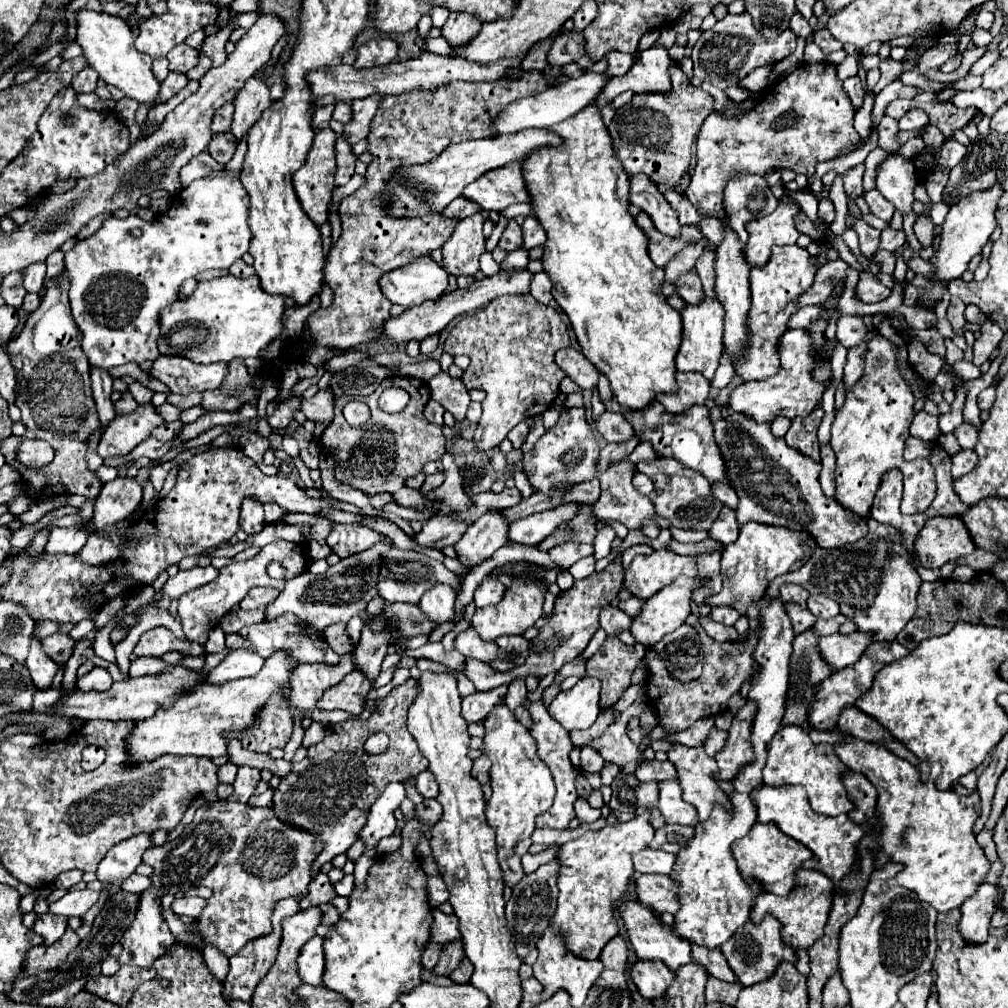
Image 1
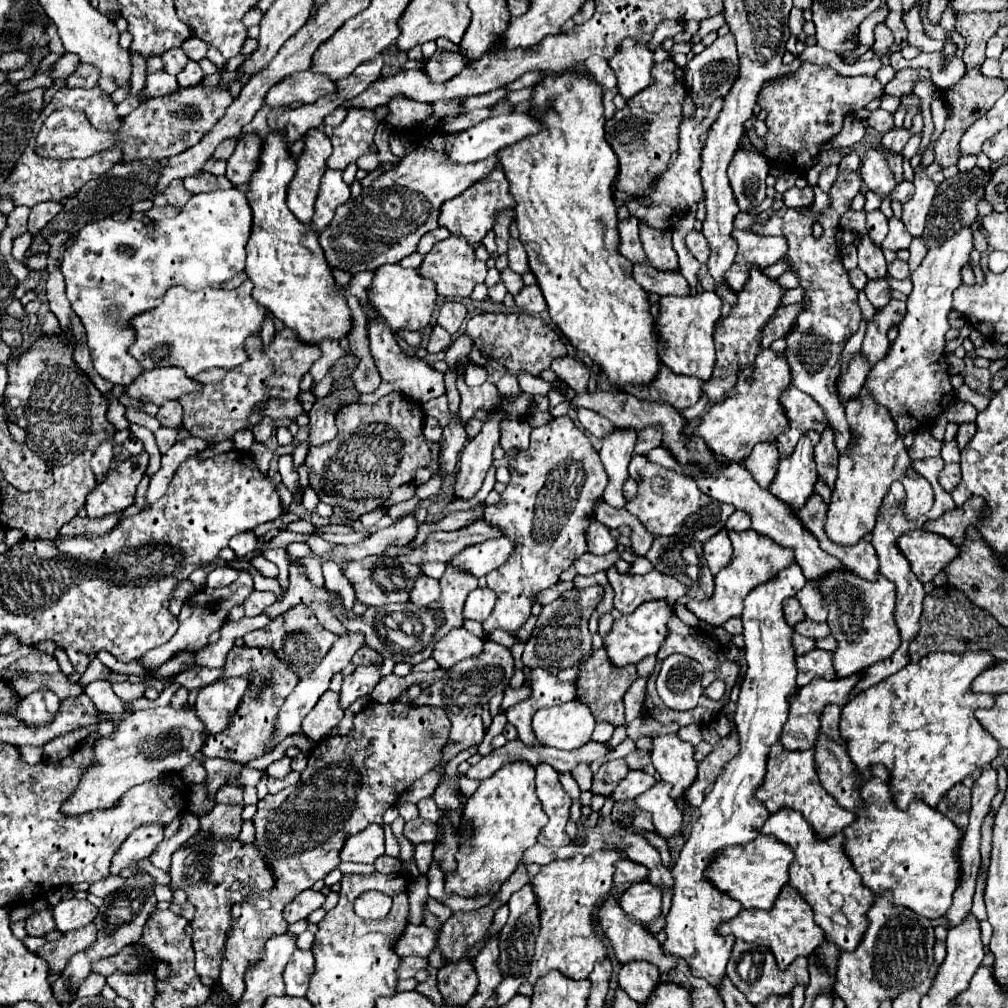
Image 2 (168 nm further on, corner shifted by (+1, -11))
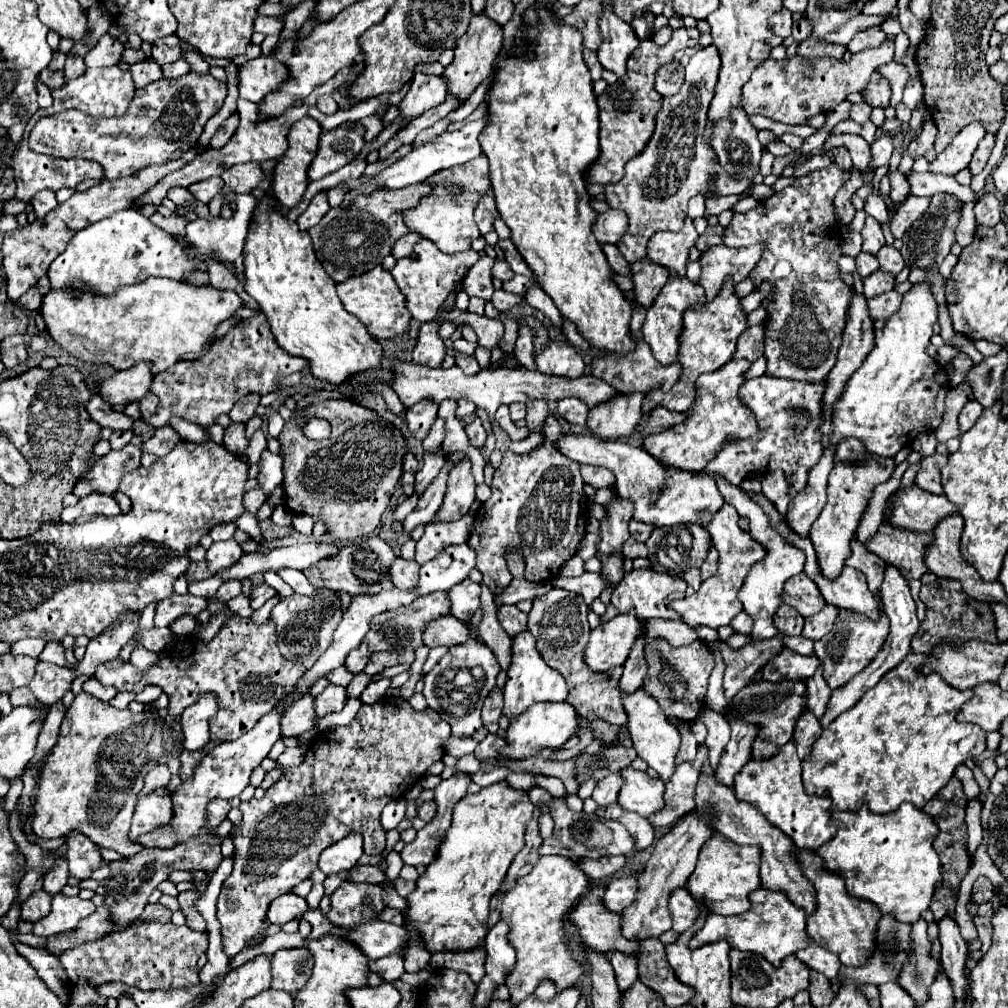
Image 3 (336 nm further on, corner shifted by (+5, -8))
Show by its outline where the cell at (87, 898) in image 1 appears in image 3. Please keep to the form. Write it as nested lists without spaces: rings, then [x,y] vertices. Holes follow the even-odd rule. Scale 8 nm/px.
[[[56,893],[52,897],[52,911],[34,923],[32,933],[42,937],[64,933],[68,929],[74,929],[84,917],[92,915],[94,911],[96,911],[96,905],[92,901]]]

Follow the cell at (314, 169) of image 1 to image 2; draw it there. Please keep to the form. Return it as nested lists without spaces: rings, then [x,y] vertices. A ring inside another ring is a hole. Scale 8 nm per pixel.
[[[318,128],[308,130],[304,142],[306,146],[298,158],[296,178],[288,186],[288,208],[300,222],[310,224],[316,210],[314,206],[320,190],[320,178],[324,176],[326,160],[332,154],[332,144],[330,138]]]

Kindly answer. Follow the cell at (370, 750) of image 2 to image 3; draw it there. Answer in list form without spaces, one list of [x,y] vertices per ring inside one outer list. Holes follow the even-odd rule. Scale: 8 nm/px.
[[[384,697],[372,707],[362,705],[350,725],[318,733],[308,745],[302,765],[286,767],[284,775],[266,791],[262,799],[240,803],[238,809],[242,811],[242,823],[232,831],[236,861],[218,897],[218,921],[222,925],[224,953],[234,957],[244,947],[258,945],[256,939],[260,939],[268,927],[268,905],[276,897],[288,893],[300,881],[308,879],[308,875],[318,869],[320,853],[332,843],[344,839],[350,833],[360,833],[364,835],[366,853],[380,855],[386,847],[386,831],[380,823],[382,809],[392,799],[400,799],[410,785],[424,777],[432,763],[440,761],[448,737],[450,725],[434,709],[424,709],[418,713],[402,697]]]

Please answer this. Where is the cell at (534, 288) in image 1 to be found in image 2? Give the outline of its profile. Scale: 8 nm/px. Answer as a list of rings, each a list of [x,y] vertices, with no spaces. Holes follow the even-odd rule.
[[[538,284],[524,286],[522,292],[516,296],[516,306],[528,314],[542,314],[546,310],[546,302],[540,286]]]

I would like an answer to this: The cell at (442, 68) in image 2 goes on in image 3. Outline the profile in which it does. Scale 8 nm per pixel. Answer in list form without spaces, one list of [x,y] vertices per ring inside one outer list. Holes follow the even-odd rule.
[[[414,75],[410,91],[406,93],[406,97],[400,101],[398,109],[400,109],[400,117],[404,119],[404,127],[420,117],[424,111],[440,105],[446,99],[446,81],[442,77],[434,77],[434,75]]]

